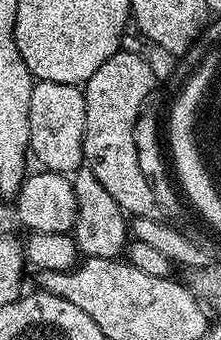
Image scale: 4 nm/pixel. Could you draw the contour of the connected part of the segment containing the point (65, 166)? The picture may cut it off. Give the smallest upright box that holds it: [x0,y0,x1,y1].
[28,80,86,175]

